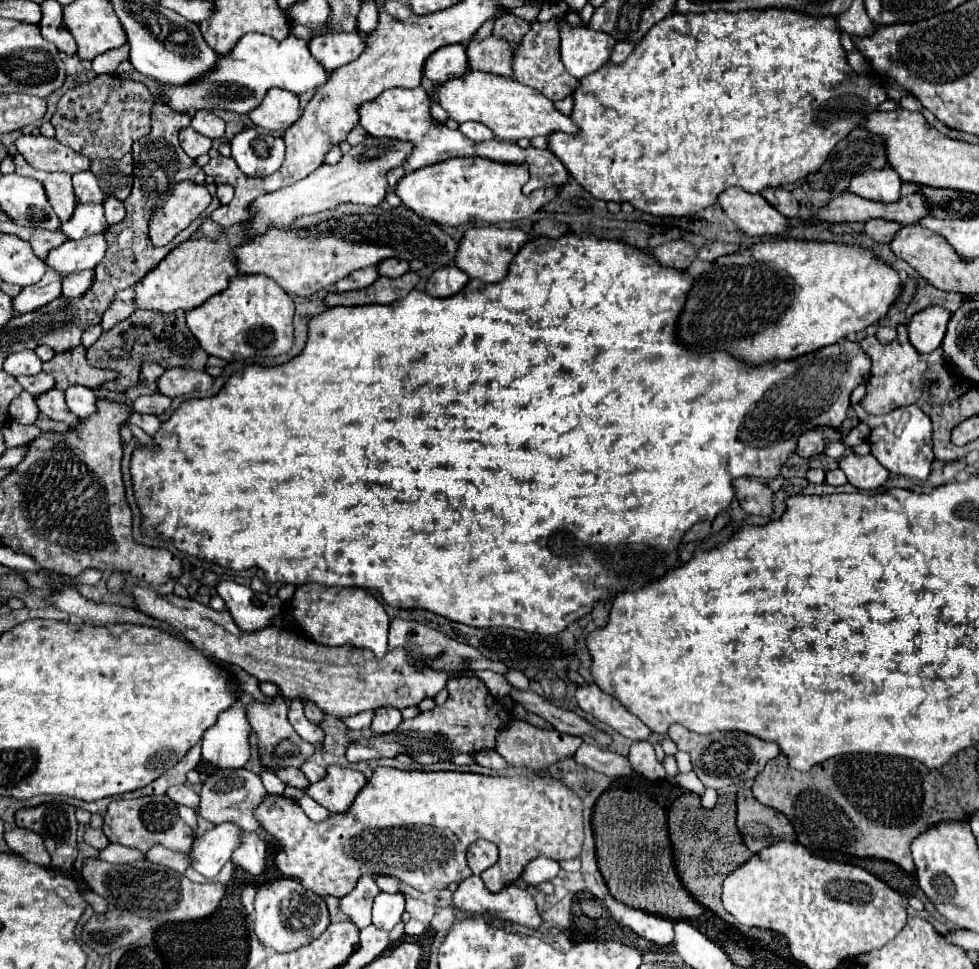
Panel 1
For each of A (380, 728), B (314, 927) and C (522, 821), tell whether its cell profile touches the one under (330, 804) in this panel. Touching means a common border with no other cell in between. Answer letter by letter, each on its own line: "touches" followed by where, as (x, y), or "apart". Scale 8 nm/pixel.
A: apart
B: apart
C: touches (353, 800)

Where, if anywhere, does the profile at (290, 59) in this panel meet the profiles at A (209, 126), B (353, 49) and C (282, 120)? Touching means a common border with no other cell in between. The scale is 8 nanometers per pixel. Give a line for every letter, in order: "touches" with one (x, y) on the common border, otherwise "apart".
A: touches (201, 110)
B: touches (316, 59)
C: touches (268, 91)

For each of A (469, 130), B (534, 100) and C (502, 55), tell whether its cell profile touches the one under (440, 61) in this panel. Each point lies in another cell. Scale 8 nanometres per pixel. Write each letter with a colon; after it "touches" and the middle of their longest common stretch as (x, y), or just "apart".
A: apart
B: touches (451, 79)
C: touches (467, 57)

